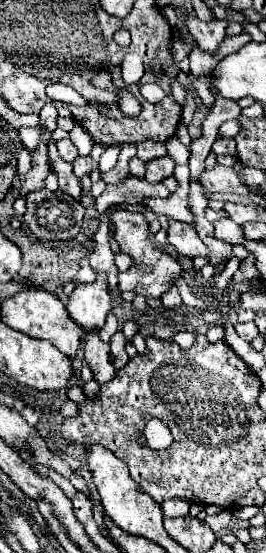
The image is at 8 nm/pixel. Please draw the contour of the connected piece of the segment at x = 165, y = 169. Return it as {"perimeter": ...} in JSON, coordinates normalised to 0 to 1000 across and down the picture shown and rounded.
{"perimeter":[[[635,282],[568,289],[568,293],[553,297],[553,315],[545,315],[553,329],[583,333],[583,329],[613,329],[620,322],[650,318],[650,300],[658,300],[658,293],[650,293]]]}

